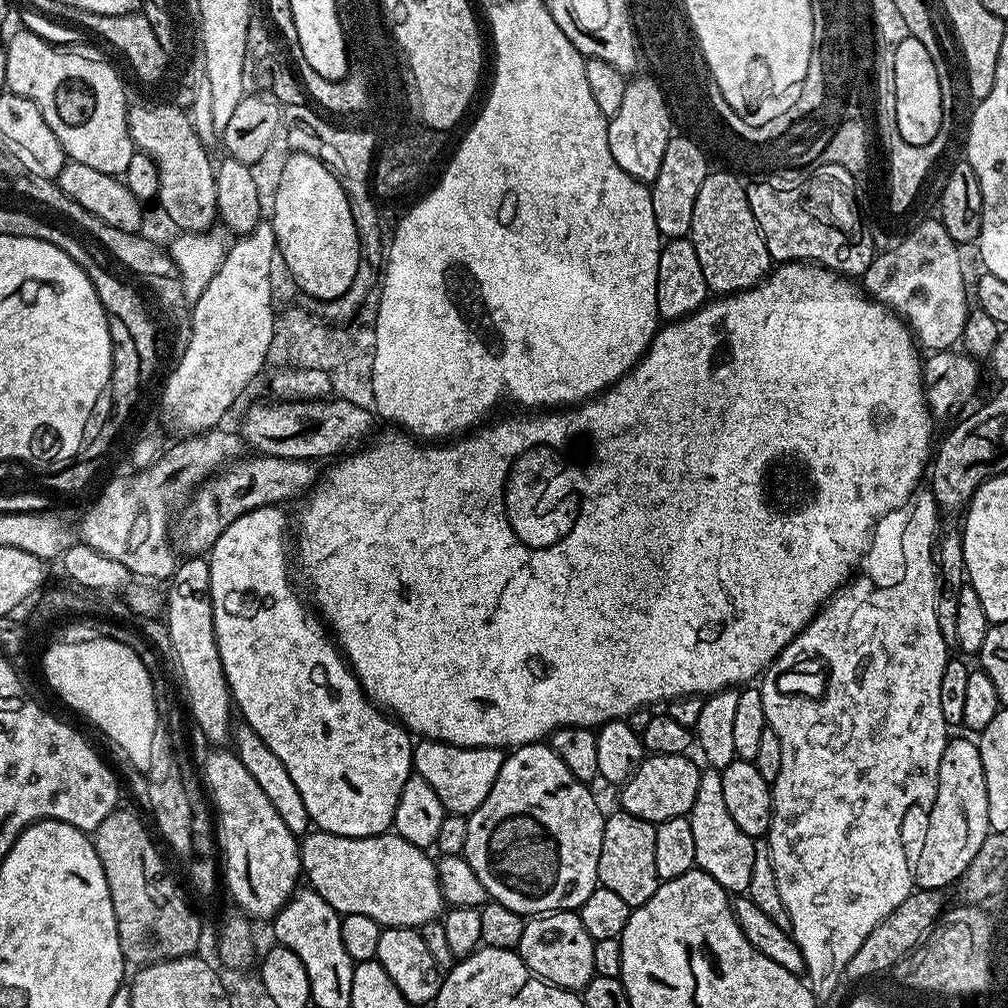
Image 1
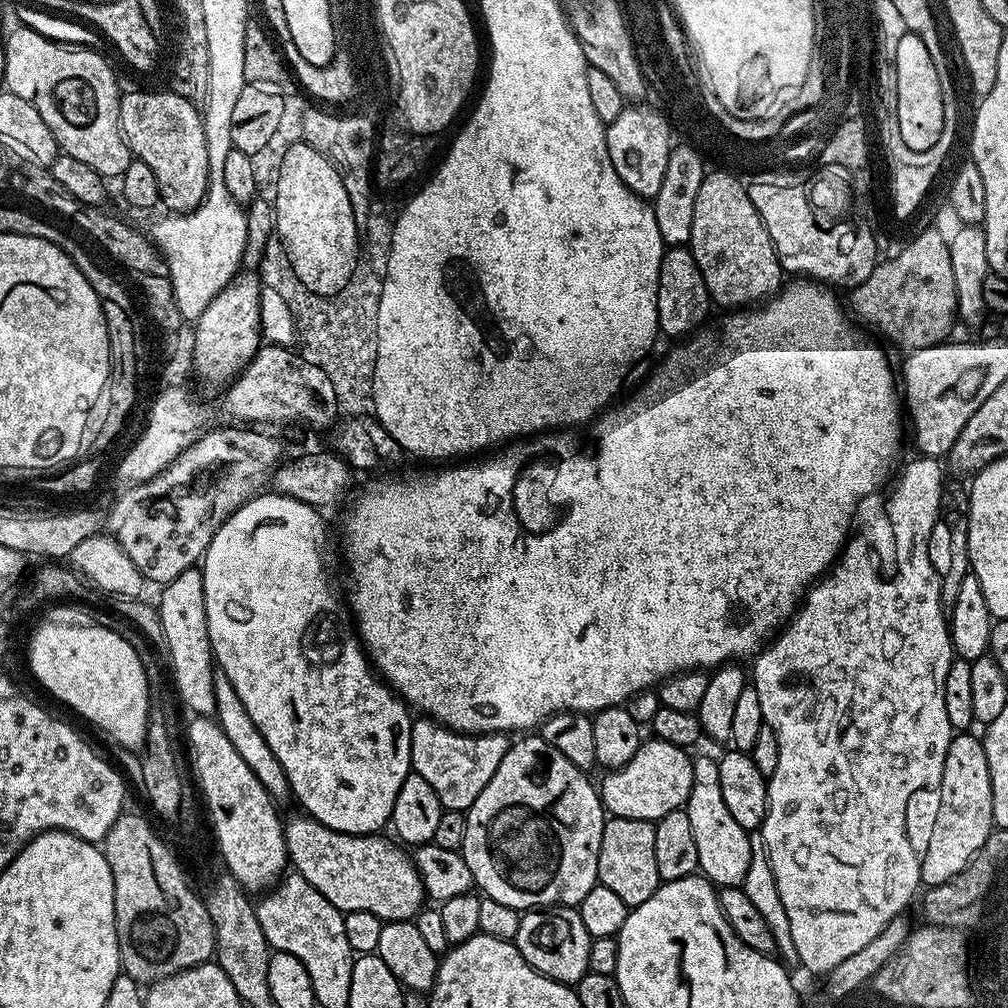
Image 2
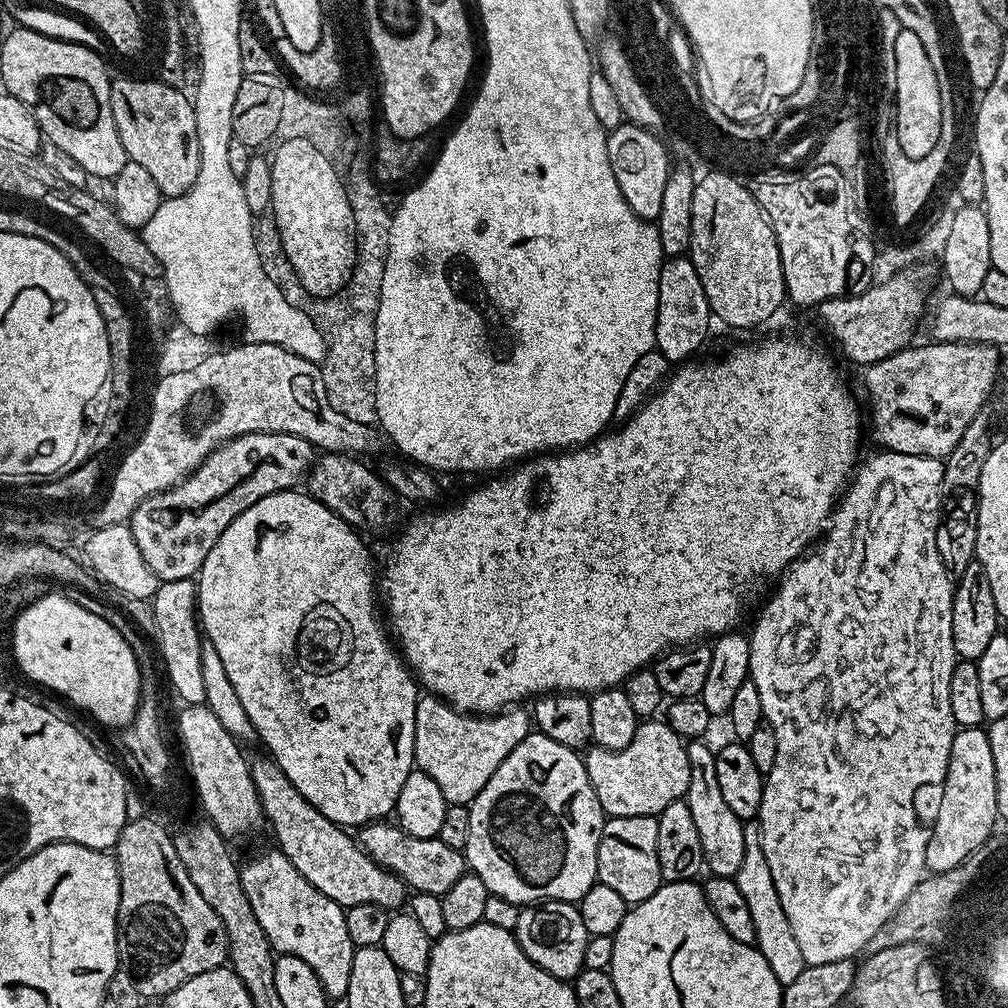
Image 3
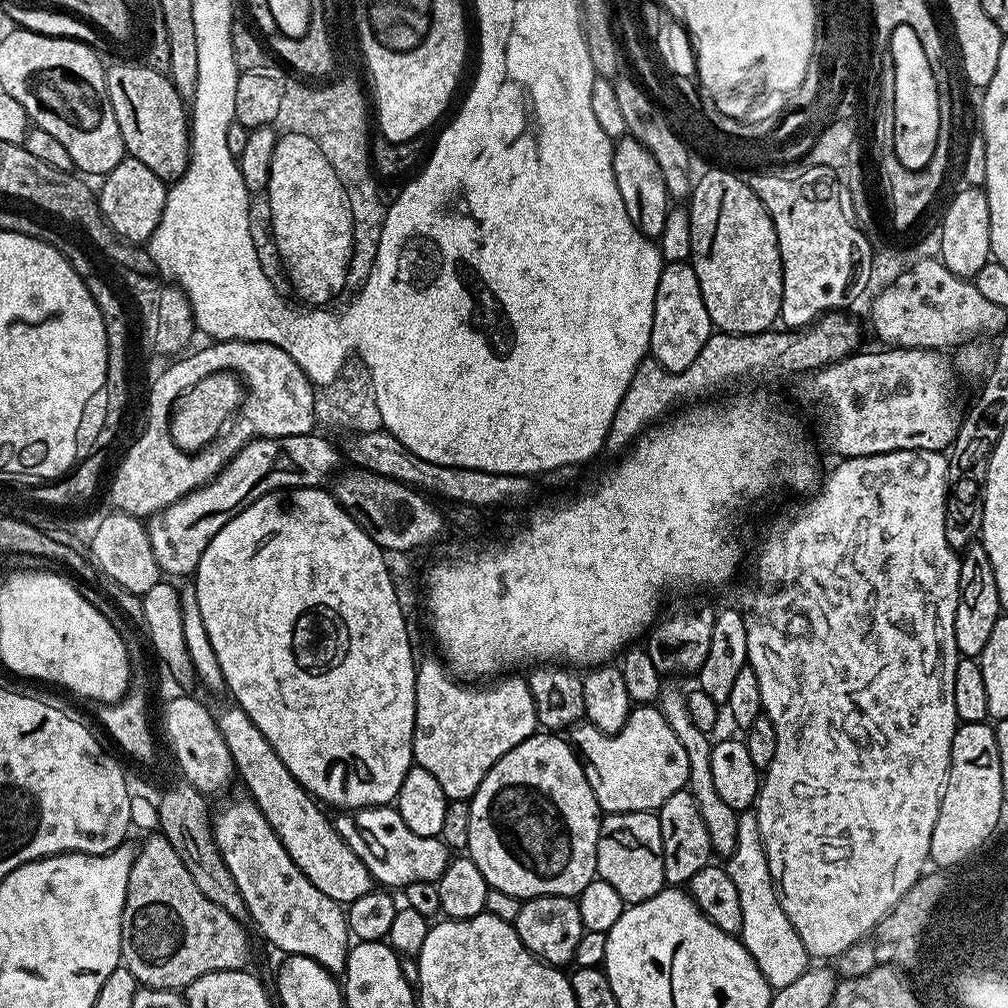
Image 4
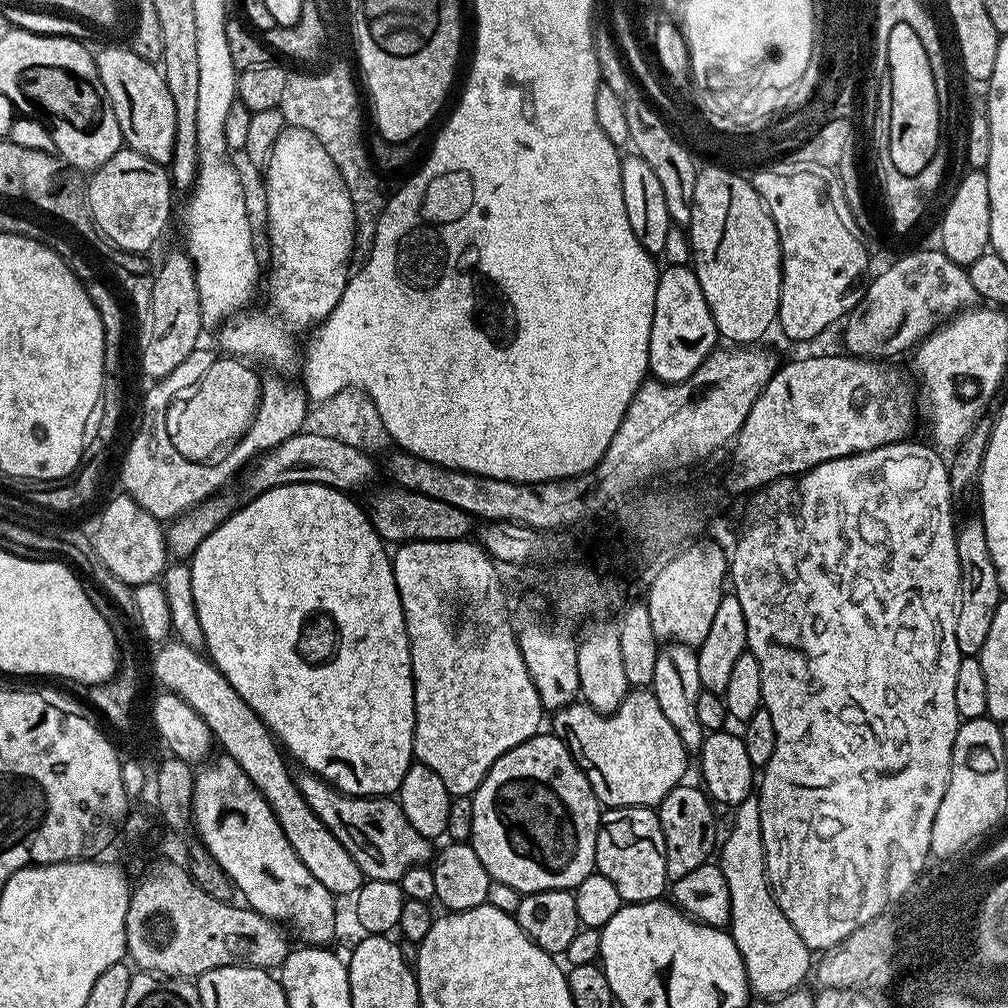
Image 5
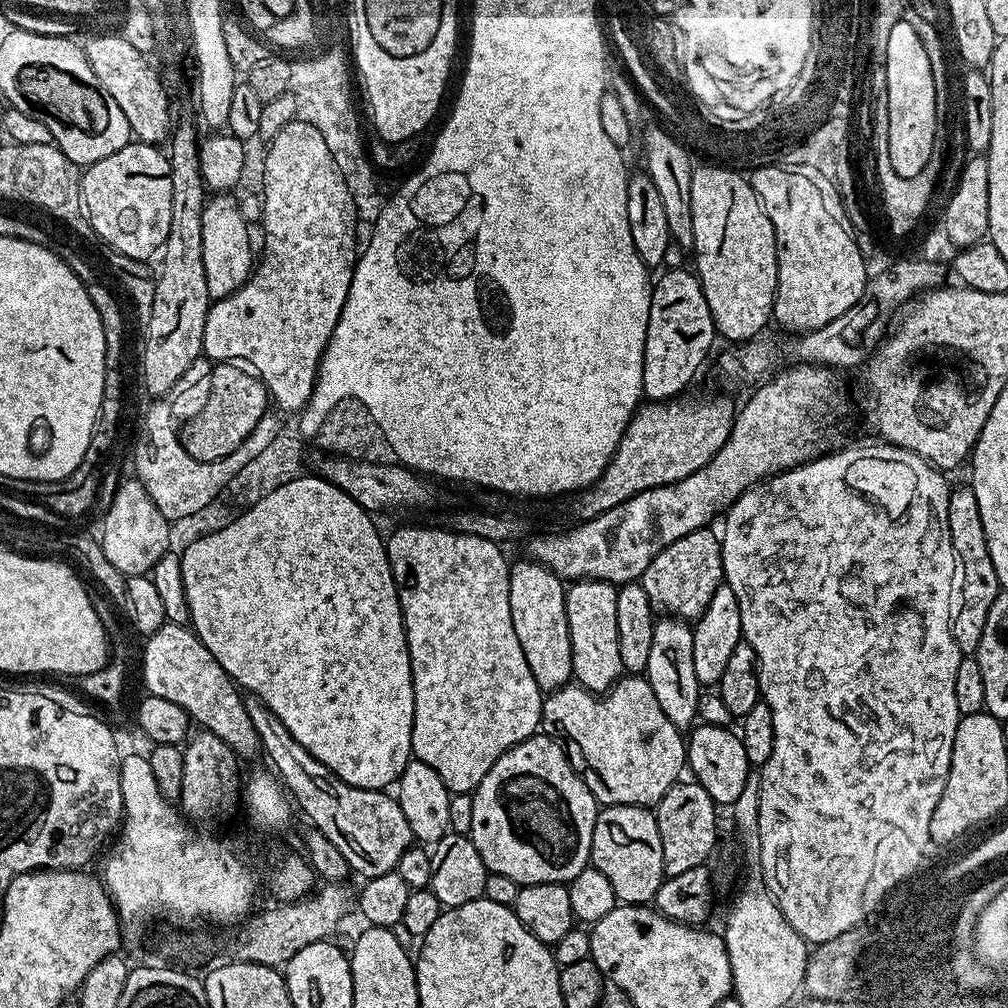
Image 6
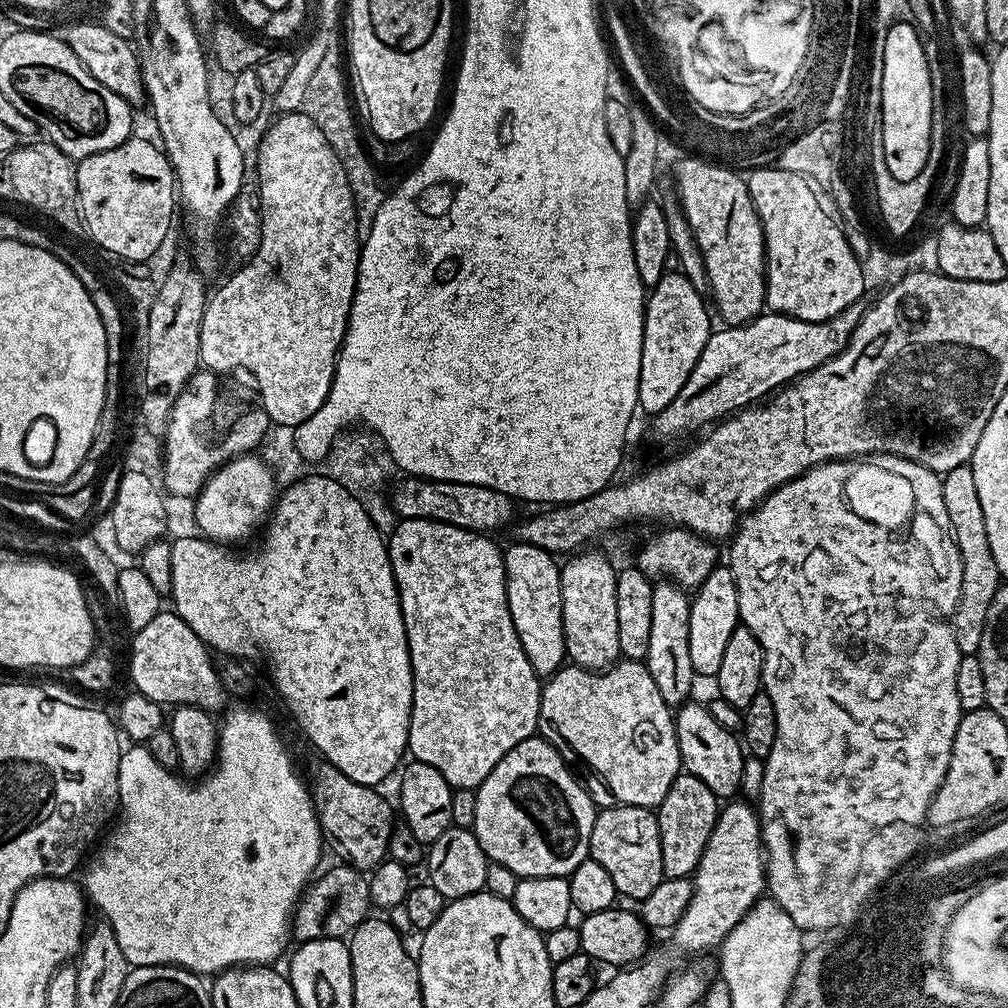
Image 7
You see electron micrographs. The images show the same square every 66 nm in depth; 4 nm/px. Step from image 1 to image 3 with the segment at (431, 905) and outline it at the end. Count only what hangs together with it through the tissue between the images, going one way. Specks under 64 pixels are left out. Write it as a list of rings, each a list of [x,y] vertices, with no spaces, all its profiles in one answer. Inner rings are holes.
[[[267,754],[252,756],[248,765],[254,778],[254,786],[258,790],[260,804],[264,808],[264,819],[276,835],[275,847],[294,862],[298,874],[306,878],[326,898],[338,902],[347,910],[354,906],[373,904],[389,910],[396,910],[404,900],[406,885],[399,876],[389,872],[382,865],[367,855],[355,839],[347,836],[345,829],[339,824],[330,822],[326,814],[319,812],[296,787],[286,778],[284,771],[276,765],[276,761]]]

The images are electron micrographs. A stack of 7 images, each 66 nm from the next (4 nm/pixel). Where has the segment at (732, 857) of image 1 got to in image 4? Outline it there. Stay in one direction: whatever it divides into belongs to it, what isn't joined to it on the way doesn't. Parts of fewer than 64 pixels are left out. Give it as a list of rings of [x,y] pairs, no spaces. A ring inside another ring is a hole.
[[[665,687],[661,691],[658,707],[666,722],[670,722],[670,730],[678,734],[678,742],[682,742],[686,750],[686,759],[690,762],[686,788],[692,793],[694,802],[698,802],[698,814],[702,814],[702,822],[706,822],[706,834],[710,834],[712,851],[717,857],[726,858],[738,842],[738,813],[730,806],[726,806],[726,802],[722,802],[714,786],[714,773],[710,770],[713,741],[709,733],[698,730],[698,726],[694,726],[694,722],[690,719],[690,710],[686,710],[687,701],[687,695],[683,691],[680,693],[676,688]]]

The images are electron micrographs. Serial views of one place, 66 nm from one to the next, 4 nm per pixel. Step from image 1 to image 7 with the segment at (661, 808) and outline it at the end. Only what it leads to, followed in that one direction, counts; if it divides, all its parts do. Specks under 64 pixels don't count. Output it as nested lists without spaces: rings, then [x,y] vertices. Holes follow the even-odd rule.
[[[621,658],[599,674],[575,666],[560,668],[543,681],[538,725],[541,729],[548,728],[547,739],[561,745],[568,744],[567,755],[592,797],[593,804],[600,808],[615,808],[618,804],[625,804],[659,809],[670,786],[681,775],[673,709],[662,698],[662,694],[658,694],[658,686],[654,686],[654,678],[650,678],[647,663],[639,660]]]

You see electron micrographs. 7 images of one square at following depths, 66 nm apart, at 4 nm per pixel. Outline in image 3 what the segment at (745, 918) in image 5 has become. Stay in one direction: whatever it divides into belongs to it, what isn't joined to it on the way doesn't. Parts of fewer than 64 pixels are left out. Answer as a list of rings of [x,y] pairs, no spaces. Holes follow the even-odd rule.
[[[748,822],[744,825],[746,838],[746,854],[742,854],[742,866],[738,866],[735,882],[742,896],[746,898],[750,918],[753,919],[754,934],[756,935],[755,947],[770,962],[775,970],[776,977],[781,986],[794,982],[796,973],[805,967],[802,950],[798,950],[798,941],[794,938],[794,930],[790,930],[790,921],[786,918],[786,910],[782,910],[782,901],[778,898],[778,890],[774,890],[774,878],[770,874],[770,866],[766,863],[766,854],[762,850],[762,834],[760,825]]]

